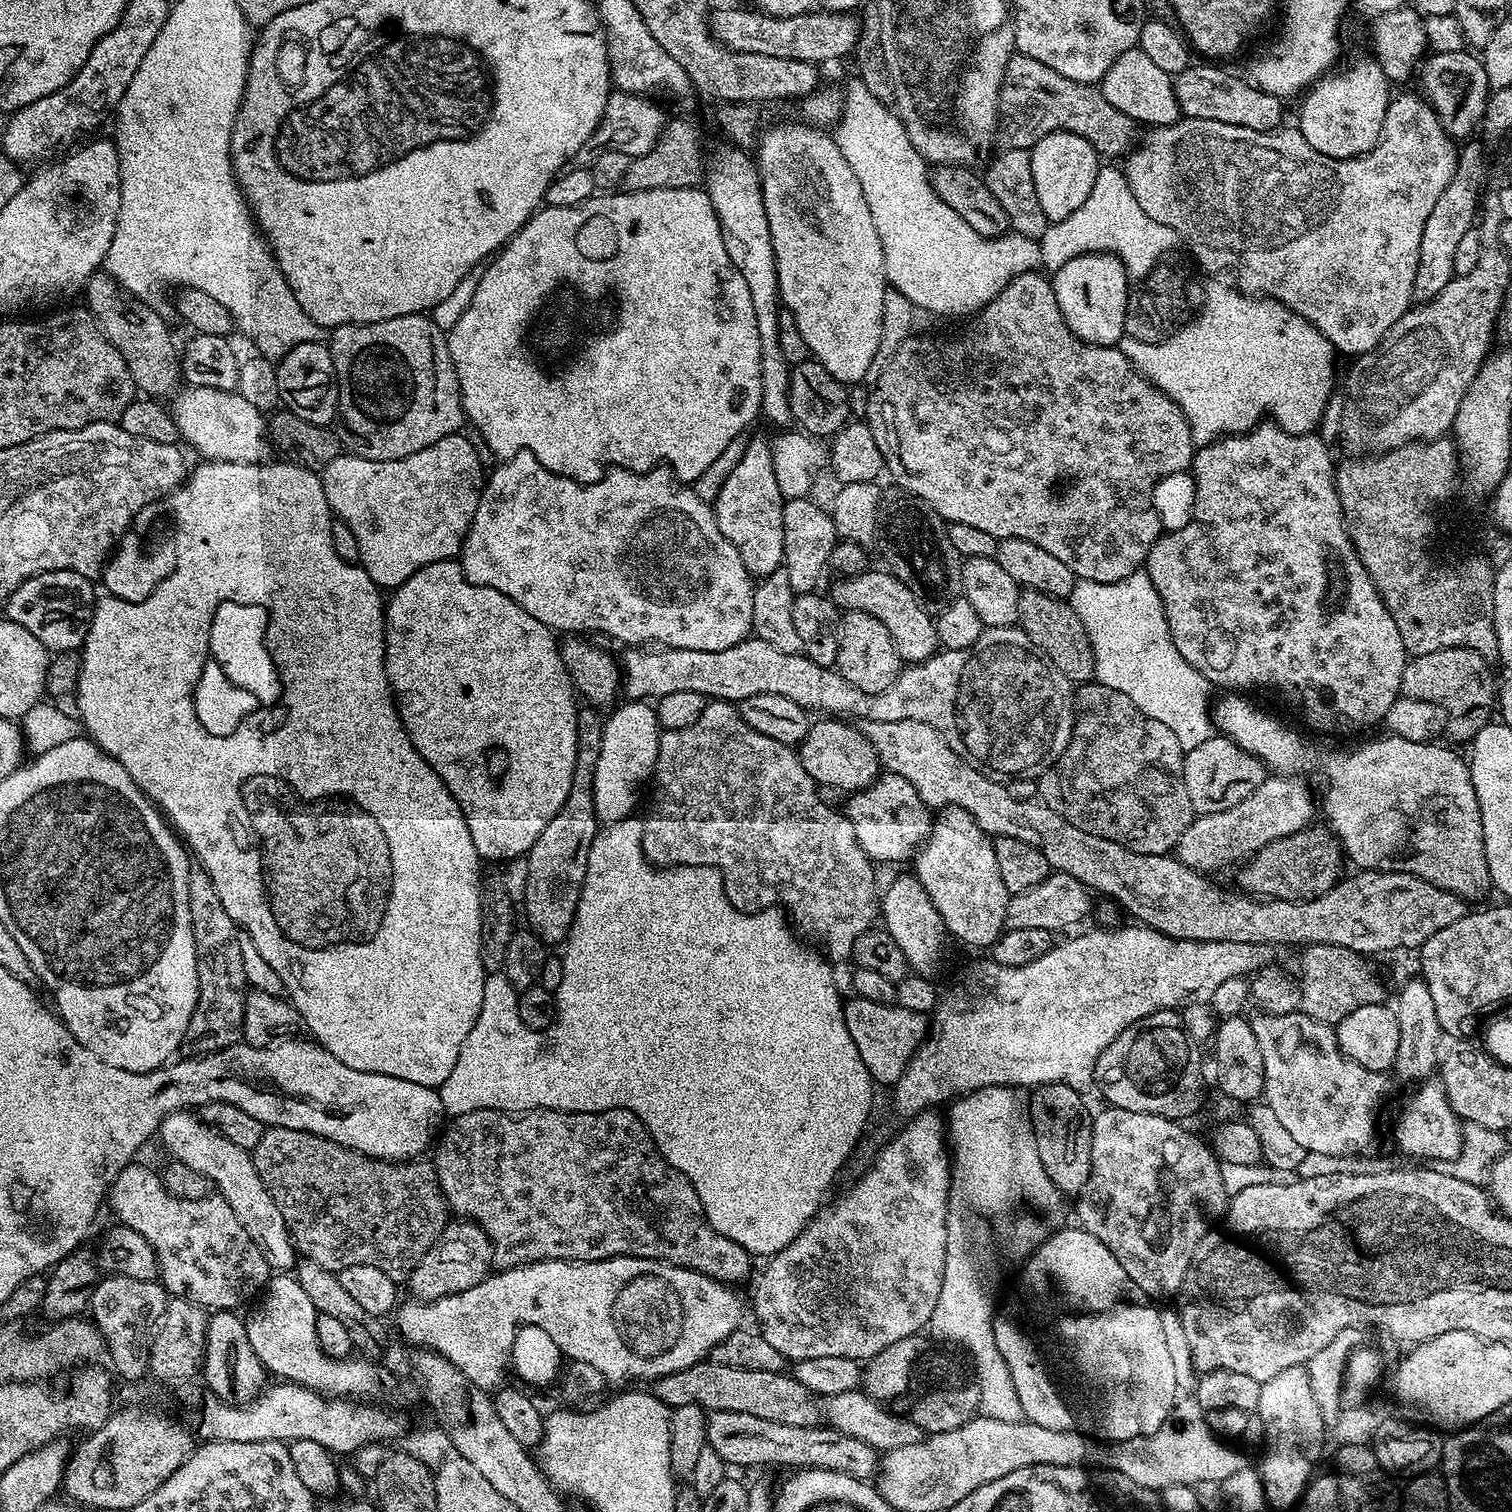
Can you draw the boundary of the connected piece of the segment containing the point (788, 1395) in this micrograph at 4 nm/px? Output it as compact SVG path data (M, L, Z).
M710 1358L686 1370L678 1370L651 1381L650 1391L670 1410L696 1404L706 1413L754 1414L754 1418L767 1418L770 1422L803 1428L815 1428L822 1420L821 1401L810 1390L806 1390L806 1386L802 1386L795 1375L787 1371L738 1370L738 1366L722 1366Z

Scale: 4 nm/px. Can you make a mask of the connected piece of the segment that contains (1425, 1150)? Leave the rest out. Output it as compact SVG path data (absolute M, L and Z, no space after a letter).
M1428 1078L1421 1084L1424 1085L1405 1102L1404 1109L1400 1112L1400 1121L1396 1124L1396 1144L1406 1155L1417 1156L1420 1159L1417 1161L1420 1162L1450 1161L1462 1150L1464 1142L1462 1121L1454 1114L1439 1079Z

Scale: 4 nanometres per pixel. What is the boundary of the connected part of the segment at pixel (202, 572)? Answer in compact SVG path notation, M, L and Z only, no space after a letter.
M216 460L197 463L194 482L189 484L186 494L178 502L180 532L172 536L174 538L174 548L171 551L174 557L172 572L144 599L125 598L120 594L119 596L101 595L92 606L92 621L88 624L88 633L84 639L82 651L79 653L80 673L74 693L77 708L75 711L78 713L83 731L103 752L122 762L126 774L130 774L130 778L134 778L134 782L144 791L144 795L158 806L159 811L166 817L167 823L182 837L191 855L195 859L196 856L200 859L197 860L199 867L204 868L206 874L210 874L210 882L214 882L214 890L218 890L218 899L222 901L222 906L226 906L226 914L230 914L232 921L250 934L254 946L258 946L258 954L262 954L270 970L274 970L274 974L282 978L287 999L299 1014L303 1027L305 1029L308 1027L312 1031L311 1039L323 1046L330 1054L334 1054L338 1062L346 1062L346 1066L354 1066L354 1070L362 1070L370 1074L386 1074L390 1078L406 1078L406 1082L418 1082L418 1086L439 1089L440 1085L446 1082L446 1078L450 1078L450 1070L454 1070L454 1062L458 1062L462 1042L466 1042L466 1034L470 1034L482 1006L486 1003L484 998L486 973L480 957L482 861L478 850L474 850L474 842L470 839L470 829L466 826L466 818L458 802L452 797L450 790L446 790L442 778L438 778L438 774L430 770L422 754L414 750L402 726L400 716L396 712L396 702L392 698L392 688L388 685L388 675L384 665L386 600L381 588L372 581L370 574L366 574L366 570L360 567L359 563L338 558L338 550L334 550L332 537L334 517L332 508L326 502L320 476L315 471L304 468L300 463L270 463L260 463L260 568L252 568L252 588L256 588L256 580L260 580L260 600L244 600L244 572L248 572L248 464Z

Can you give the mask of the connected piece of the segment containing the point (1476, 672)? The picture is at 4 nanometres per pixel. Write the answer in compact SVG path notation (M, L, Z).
M1439 648L1434 650L1434 654L1422 654L1409 659L1402 670L1400 691L1410 698L1418 698L1422 702L1435 704L1437 708L1446 713L1446 736L1448 732L1448 736L1452 740L1470 742L1476 737L1478 730L1482 730L1493 719L1493 705L1498 700L1498 680L1497 677L1492 677L1492 672L1488 668L1491 668L1489 661L1474 650L1469 648Z

